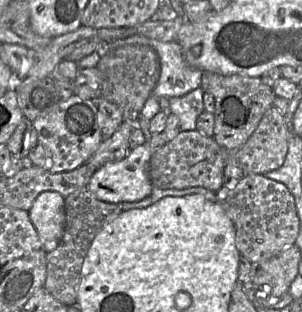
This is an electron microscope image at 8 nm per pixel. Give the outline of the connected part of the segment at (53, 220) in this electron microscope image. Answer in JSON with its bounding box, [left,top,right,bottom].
[28,191,65,251]

